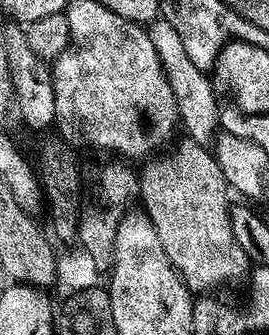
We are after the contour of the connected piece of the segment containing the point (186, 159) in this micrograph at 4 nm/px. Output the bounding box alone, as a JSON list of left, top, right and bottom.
[138,140,250,296]

